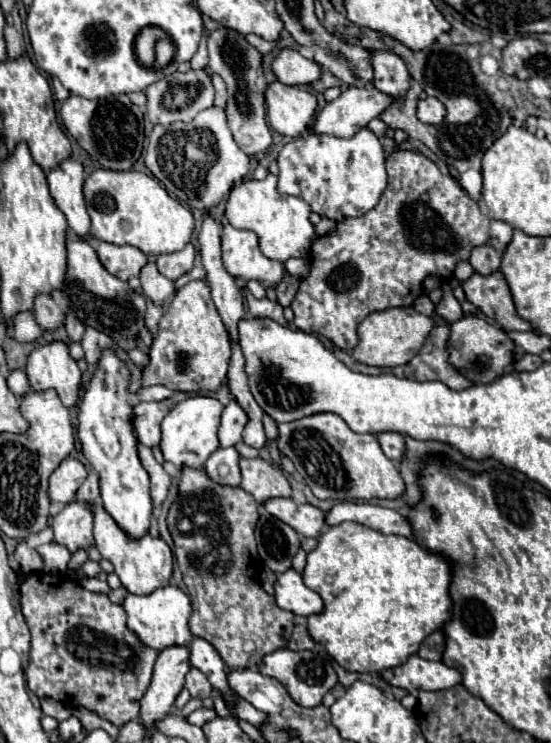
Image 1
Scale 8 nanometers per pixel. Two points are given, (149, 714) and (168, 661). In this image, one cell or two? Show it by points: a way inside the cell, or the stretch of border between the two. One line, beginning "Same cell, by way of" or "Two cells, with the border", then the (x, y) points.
Same cell, by way of (156, 712)

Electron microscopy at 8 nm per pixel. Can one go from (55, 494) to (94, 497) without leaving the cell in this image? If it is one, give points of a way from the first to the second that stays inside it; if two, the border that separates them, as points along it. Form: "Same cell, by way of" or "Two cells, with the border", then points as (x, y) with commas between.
Two cells, with the border (74, 501), (76, 491), (78, 491), (80, 485), (82, 485), (82, 483), (86, 480), (86, 477), (88, 476), (90, 469)

